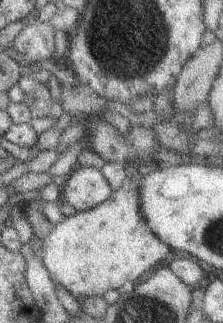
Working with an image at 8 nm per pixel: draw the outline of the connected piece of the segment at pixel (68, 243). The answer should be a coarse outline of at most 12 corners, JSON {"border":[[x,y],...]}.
{"border":[[114,189],[55,223],[40,246],[51,282],[104,297],[171,247],[144,225],[138,190]]}

